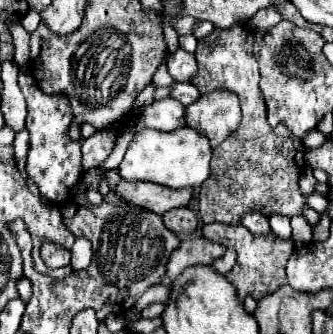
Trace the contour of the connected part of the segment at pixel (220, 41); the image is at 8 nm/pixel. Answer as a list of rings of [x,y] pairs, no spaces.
[[[235,24],[227,30],[213,30],[209,36],[199,40],[195,60],[199,68],[191,82],[200,93],[217,89],[235,92],[243,110],[241,126],[223,144],[219,144],[219,148],[213,150],[211,176],[199,190],[201,220],[205,224],[239,224],[239,218],[249,212],[249,208],[254,209],[254,201],[249,206],[249,196],[269,198],[263,206],[256,203],[256,210],[276,212],[288,217],[302,215],[306,203],[299,192],[298,182],[305,164],[303,142],[291,138],[291,132],[283,124],[277,128],[267,124],[267,110],[259,94],[259,70],[253,58],[253,30],[247,24]]]

